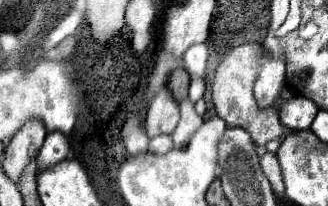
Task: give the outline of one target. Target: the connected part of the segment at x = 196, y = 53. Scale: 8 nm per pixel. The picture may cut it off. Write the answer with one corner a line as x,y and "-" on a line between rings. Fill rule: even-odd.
196,43
196,45
188,47
188,51
184,53
184,69
186,69
190,75
204,77
206,57
208,57
208,47
206,47
206,43

